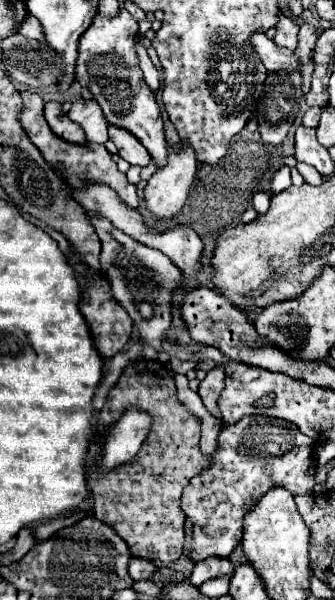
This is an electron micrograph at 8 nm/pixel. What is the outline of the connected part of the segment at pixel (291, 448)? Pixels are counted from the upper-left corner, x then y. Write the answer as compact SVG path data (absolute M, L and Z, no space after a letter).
M244 417L236 425L222 429L214 465L194 477L184 489L180 509L192 523L190 561L208 557L226 559L242 539L242 515L260 499L260 487L284 487L292 495L312 493L316 475L314 441L304 437L296 425L272 417Z

